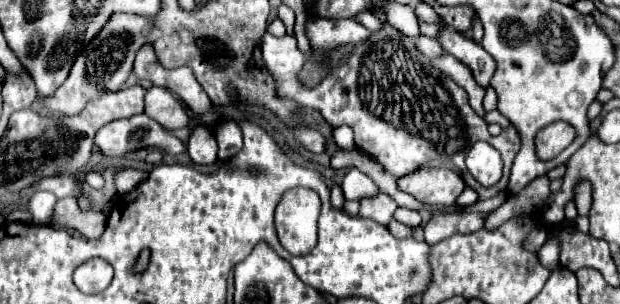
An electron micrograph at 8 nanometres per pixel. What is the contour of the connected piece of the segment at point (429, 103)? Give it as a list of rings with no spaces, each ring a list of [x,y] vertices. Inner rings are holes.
[[[385,24],[379,32],[357,44],[345,62],[327,72],[321,84],[311,90],[300,87],[299,73],[309,56],[299,50],[295,36],[275,38],[265,34],[263,60],[278,84],[277,92],[281,98],[319,110],[333,128],[343,124],[353,128],[355,146],[375,158],[395,178],[419,168],[453,168],[455,172],[461,172],[461,178],[469,188],[479,192],[481,200],[507,190],[509,168],[521,146],[517,130],[509,126],[499,136],[491,136],[487,132],[487,122],[469,106],[467,92],[463,92],[463,88],[459,88],[449,76],[435,70],[431,60],[417,50],[413,38],[407,38],[393,26]],[[477,140],[497,146],[503,158],[503,178],[491,188],[483,188],[469,172],[465,172],[467,142]]]

